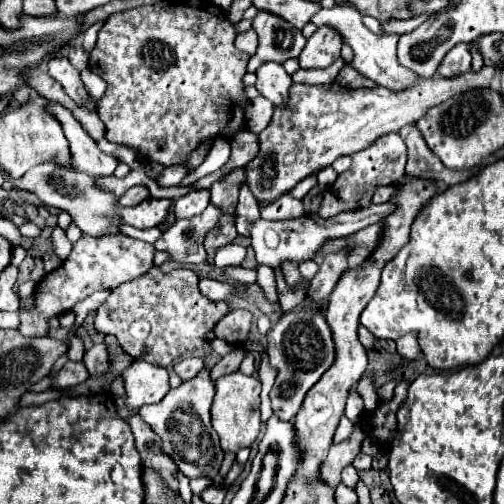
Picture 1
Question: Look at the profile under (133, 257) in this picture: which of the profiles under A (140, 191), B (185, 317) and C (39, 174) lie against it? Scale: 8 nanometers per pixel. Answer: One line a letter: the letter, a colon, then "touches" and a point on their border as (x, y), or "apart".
A: apart
B: touches (133, 279)
C: touches (96, 236)

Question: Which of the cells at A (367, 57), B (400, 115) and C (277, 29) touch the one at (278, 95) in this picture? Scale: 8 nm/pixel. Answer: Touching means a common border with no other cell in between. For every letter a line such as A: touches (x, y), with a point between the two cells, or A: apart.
A: apart
B: touches (287, 97)
C: touches (268, 61)

